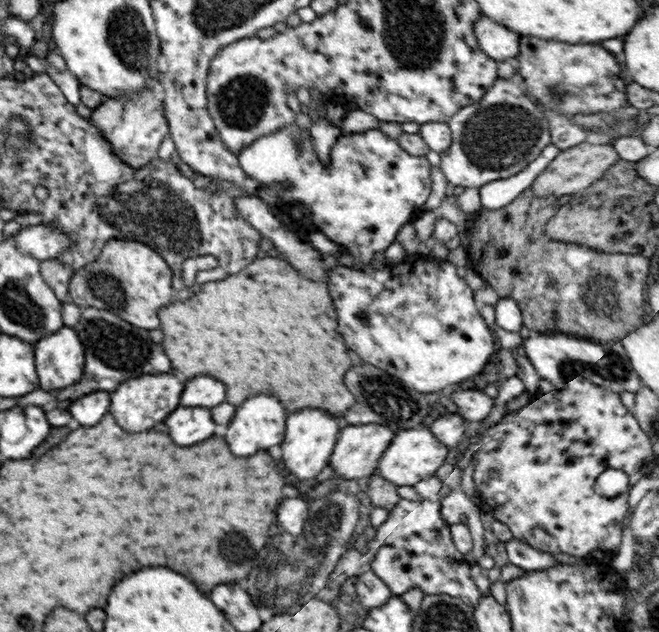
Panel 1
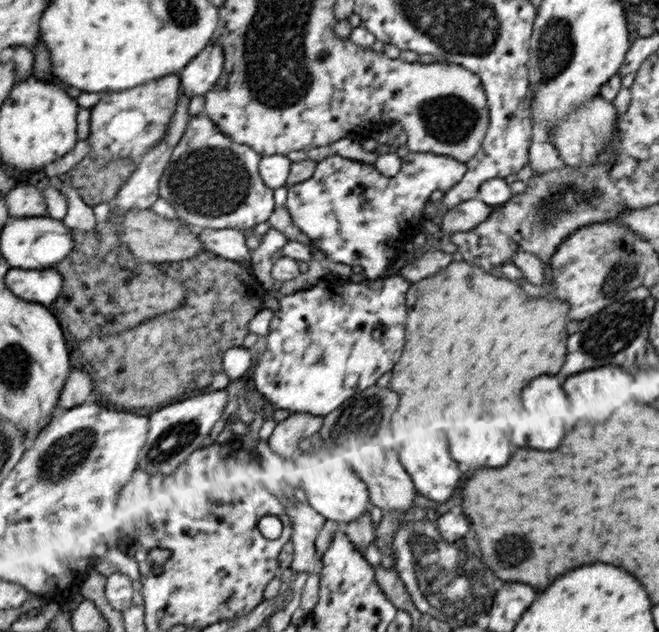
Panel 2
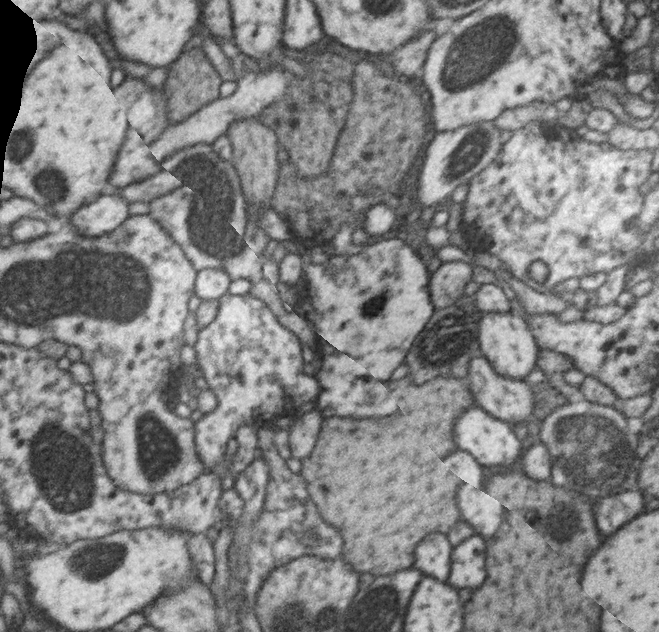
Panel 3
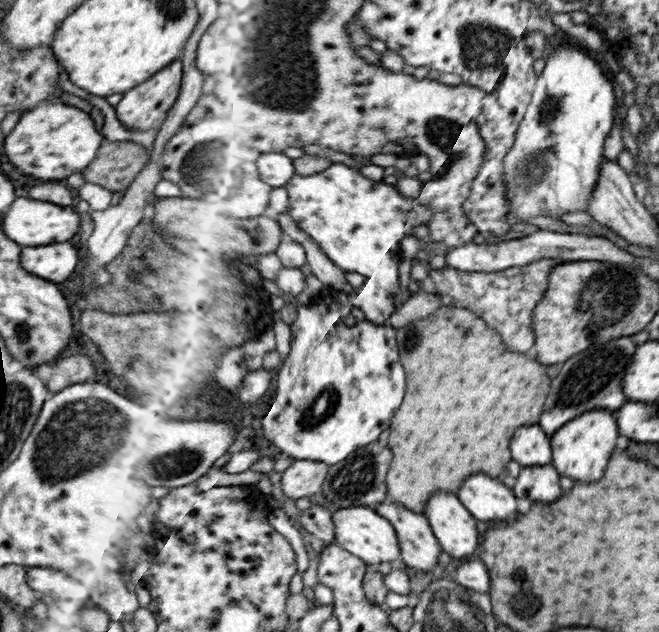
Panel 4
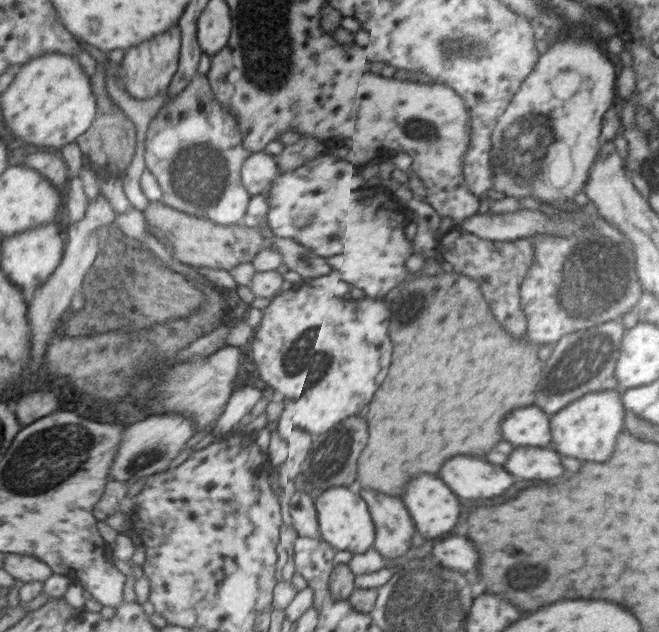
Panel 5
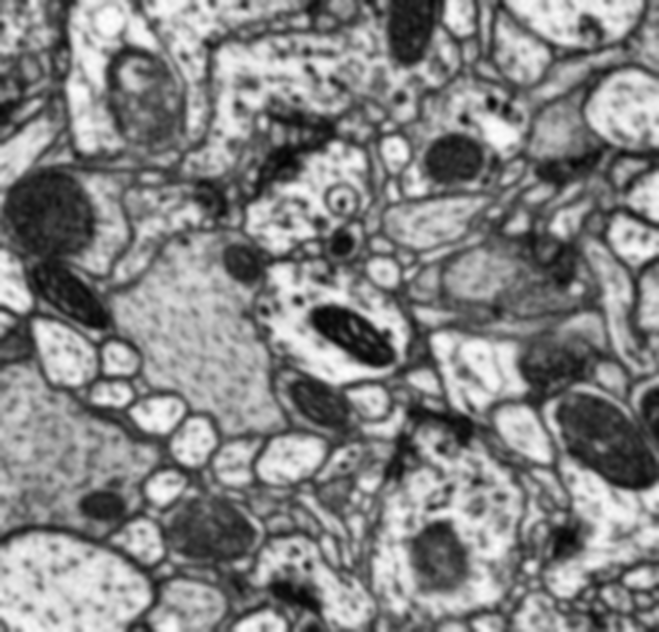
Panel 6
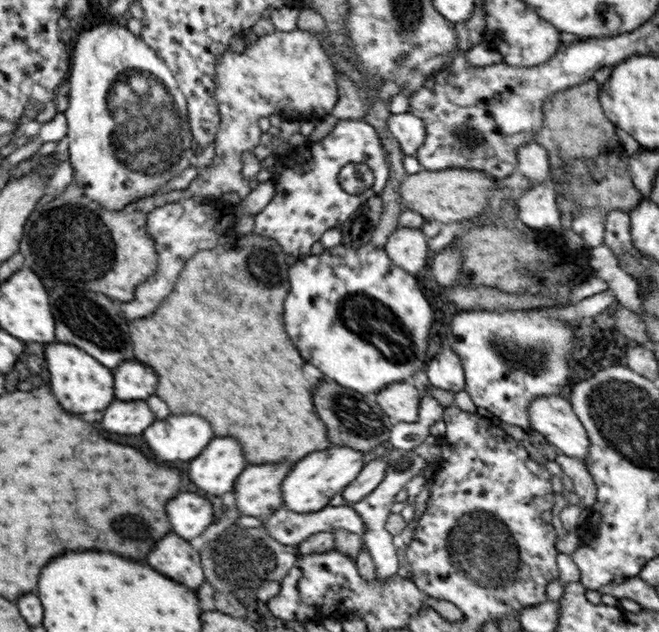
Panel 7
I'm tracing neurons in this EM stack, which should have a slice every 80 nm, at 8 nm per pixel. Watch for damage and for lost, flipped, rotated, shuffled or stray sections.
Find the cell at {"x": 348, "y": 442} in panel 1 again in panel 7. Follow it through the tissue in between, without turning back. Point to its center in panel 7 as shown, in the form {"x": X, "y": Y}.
{"x": 260, "y": 494}

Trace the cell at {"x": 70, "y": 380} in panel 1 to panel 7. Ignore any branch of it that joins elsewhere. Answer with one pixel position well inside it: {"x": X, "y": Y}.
{"x": 22, "y": 306}

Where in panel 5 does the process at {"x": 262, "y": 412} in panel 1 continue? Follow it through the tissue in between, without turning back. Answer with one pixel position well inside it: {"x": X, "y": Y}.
{"x": 471, "y": 479}

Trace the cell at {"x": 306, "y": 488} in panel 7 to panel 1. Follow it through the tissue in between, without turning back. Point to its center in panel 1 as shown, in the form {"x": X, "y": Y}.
{"x": 415, "y": 456}

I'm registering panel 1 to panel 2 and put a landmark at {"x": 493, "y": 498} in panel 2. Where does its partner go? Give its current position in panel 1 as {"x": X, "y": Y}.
{"x": 242, "y": 489}

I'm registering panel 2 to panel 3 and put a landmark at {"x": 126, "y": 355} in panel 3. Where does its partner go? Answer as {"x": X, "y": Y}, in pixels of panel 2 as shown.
{"x": 347, "y": 86}

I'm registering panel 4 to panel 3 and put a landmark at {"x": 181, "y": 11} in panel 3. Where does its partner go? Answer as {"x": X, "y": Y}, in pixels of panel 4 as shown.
{"x": 44, "y": 161}

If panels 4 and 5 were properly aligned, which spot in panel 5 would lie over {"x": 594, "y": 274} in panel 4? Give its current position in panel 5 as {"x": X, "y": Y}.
{"x": 580, "y": 252}

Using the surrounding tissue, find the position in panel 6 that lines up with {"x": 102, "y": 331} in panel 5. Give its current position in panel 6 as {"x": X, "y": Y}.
{"x": 551, "y": 303}

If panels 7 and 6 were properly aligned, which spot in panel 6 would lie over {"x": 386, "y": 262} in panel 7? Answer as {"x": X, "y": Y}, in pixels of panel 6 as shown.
{"x": 364, "y": 285}

